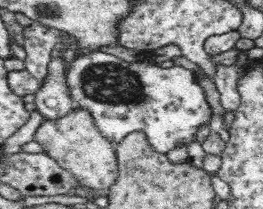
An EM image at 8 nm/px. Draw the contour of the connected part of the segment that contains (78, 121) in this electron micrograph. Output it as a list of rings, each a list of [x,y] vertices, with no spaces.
[[[86,108],[73,109],[65,118],[58,121],[42,122],[34,140],[44,145],[44,151],[62,167],[70,171],[78,184],[86,190],[104,192],[118,178],[118,161],[114,142],[106,138],[97,128],[92,114]]]

